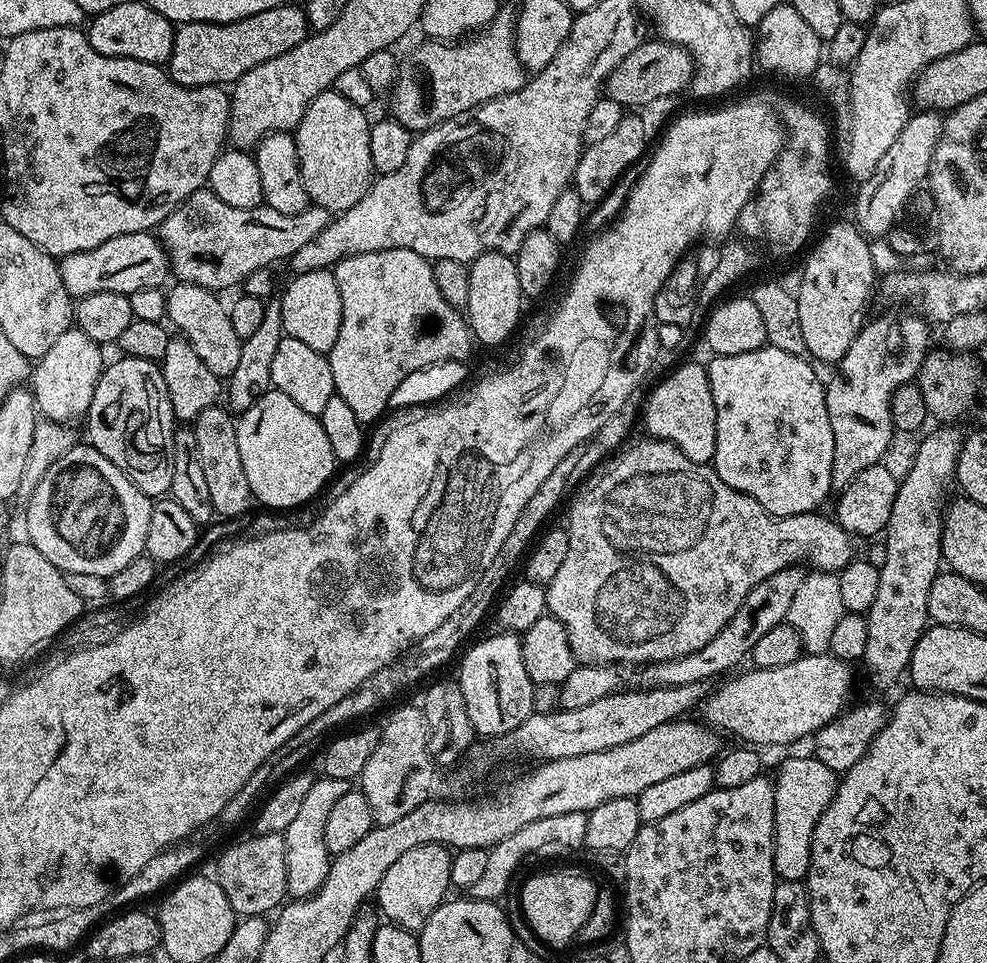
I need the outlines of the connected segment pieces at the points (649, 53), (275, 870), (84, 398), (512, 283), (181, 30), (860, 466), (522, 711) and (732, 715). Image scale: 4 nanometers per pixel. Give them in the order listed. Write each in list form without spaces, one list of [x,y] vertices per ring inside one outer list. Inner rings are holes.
[[[663,38],[645,39],[637,48],[630,50],[618,66],[608,75],[602,89],[609,100],[618,102],[625,110],[640,110],[655,100],[664,100],[667,96],[676,96],[683,88],[689,87],[694,71],[691,54],[680,44],[670,44]]]
[[[251,834],[245,840],[232,844],[216,860],[216,872],[214,878],[226,898],[230,898],[230,906],[236,911],[237,917],[263,916],[267,917],[268,912],[275,913],[285,903],[288,896],[288,883],[286,882],[286,846],[281,834]]]
[[[73,326],[66,330],[66,334],[59,335],[58,342],[35,361],[30,372],[30,391],[43,419],[68,426],[79,416],[80,419],[87,417],[94,398],[94,386],[98,386],[98,378],[106,367],[106,359],[100,352],[103,352],[101,345],[86,338],[80,328]]]
[[[483,252],[477,260],[468,264],[468,273],[470,274],[470,298],[466,309],[466,319],[475,343],[477,345],[485,344],[488,348],[496,348],[499,344],[504,343],[507,345],[512,331],[520,324],[520,311],[522,311],[522,305],[516,300],[516,292],[520,287],[518,286],[515,259],[506,252]]]
[[[295,3],[286,6],[274,6],[274,10],[262,10],[262,14],[250,14],[250,18],[242,18],[229,24],[212,24],[210,22],[190,22],[176,28],[174,34],[174,50],[170,50],[170,58],[166,65],[168,77],[187,88],[202,86],[231,86],[235,84],[246,70],[254,70],[254,66],[262,66],[262,62],[270,62],[270,58],[278,58],[278,54],[286,54],[286,50],[294,50],[298,42],[302,42],[310,34],[308,19],[303,7]]]
[[[892,310],[877,320],[869,319],[860,333],[850,342],[850,350],[835,365],[832,381],[827,381],[824,393],[826,394],[826,414],[830,414],[830,430],[834,434],[834,466],[832,467],[833,489],[843,488],[862,470],[866,470],[869,464],[879,464],[885,459],[888,447],[892,444],[894,429],[892,426],[892,411],[890,402],[894,390],[903,384],[911,384],[919,377],[920,367],[925,357],[928,356],[930,345],[928,345],[929,321],[923,315],[908,310]]]
[[[505,631],[499,635],[488,636],[476,645],[473,643],[459,657],[458,683],[462,698],[466,698],[466,714],[470,714],[470,726],[477,737],[508,736],[533,713],[535,685],[526,672],[521,637]]]
[[[805,654],[786,666],[774,666],[774,670],[753,667],[752,672],[744,672],[737,680],[728,680],[716,693],[714,691],[703,701],[703,723],[715,728],[721,734],[729,732],[737,736],[737,741],[747,742],[752,746],[760,744],[792,744],[803,736],[811,737],[820,728],[826,726],[849,703],[848,695],[852,692],[853,665],[831,654]]]

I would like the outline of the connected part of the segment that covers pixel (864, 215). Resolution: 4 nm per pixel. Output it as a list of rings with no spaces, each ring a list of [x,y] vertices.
[[[916,110],[902,126],[902,134],[894,138],[885,156],[878,162],[874,174],[857,188],[856,217],[854,223],[869,238],[884,238],[897,227],[900,211],[905,211],[910,197],[927,181],[932,151],[942,134],[944,121],[941,113],[931,110]]]

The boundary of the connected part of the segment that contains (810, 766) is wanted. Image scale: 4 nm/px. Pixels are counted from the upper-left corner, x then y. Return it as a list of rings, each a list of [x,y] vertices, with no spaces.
[[[812,754],[792,756],[780,764],[774,775],[774,806],[776,807],[776,845],[774,866],[780,880],[803,881],[808,875],[814,826],[836,793],[837,773],[816,760]]]

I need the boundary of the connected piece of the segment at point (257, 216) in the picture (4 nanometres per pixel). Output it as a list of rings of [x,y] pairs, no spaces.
[[[207,187],[199,188],[194,194],[187,196],[176,209],[161,222],[158,229],[158,239],[168,252],[170,272],[177,281],[203,288],[221,290],[243,285],[244,279],[254,270],[272,268],[275,260],[291,261],[295,252],[302,250],[306,242],[314,242],[322,230],[331,222],[333,213],[325,208],[310,206],[298,214],[278,214],[278,210],[261,206],[250,210],[238,210],[238,206],[226,206],[222,198],[209,192]]]

